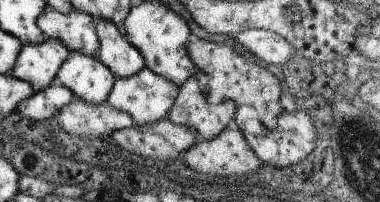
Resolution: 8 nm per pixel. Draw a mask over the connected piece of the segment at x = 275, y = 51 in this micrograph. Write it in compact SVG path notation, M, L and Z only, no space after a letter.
M248 29L238 33L235 40L244 50L267 64L287 64L289 58L294 58L295 48L268 29Z

